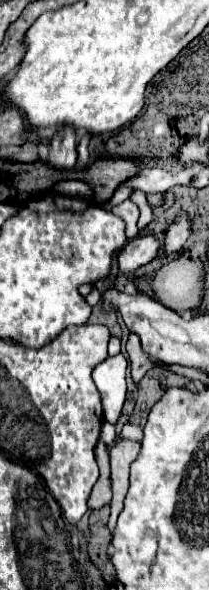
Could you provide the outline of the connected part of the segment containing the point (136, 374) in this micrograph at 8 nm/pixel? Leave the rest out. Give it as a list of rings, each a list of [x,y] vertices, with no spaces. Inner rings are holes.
[[[133,333],[129,335],[129,341],[127,341],[127,353],[129,353],[129,361],[131,361],[131,377],[133,377],[135,383],[139,383],[143,379],[143,375],[149,371],[151,361],[143,353],[139,337],[133,335]]]

